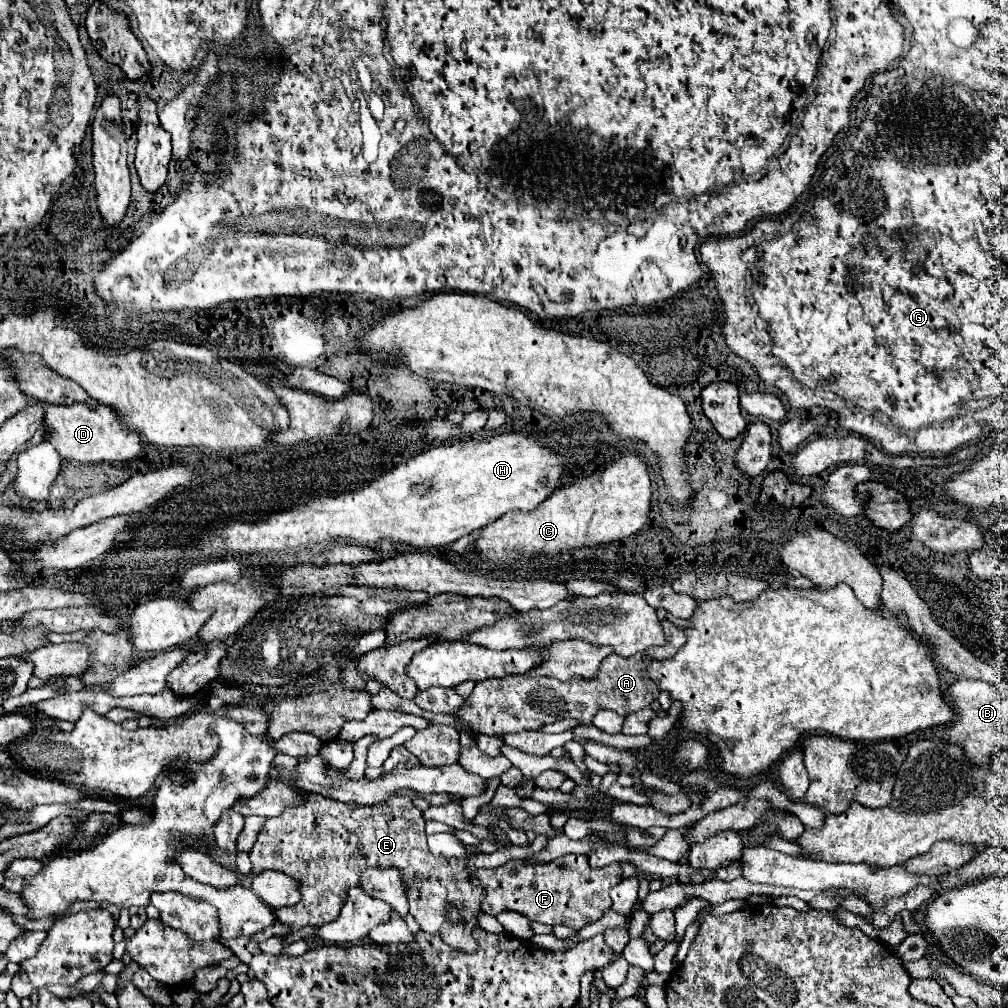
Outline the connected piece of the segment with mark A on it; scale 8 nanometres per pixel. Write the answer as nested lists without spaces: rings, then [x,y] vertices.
[[[661,620],[665,632],[665,646],[649,648],[643,654],[621,658],[607,656],[593,680],[573,678],[567,682],[555,678],[533,678],[533,676],[505,676],[489,678],[475,684],[473,692],[465,698],[465,708],[459,708],[455,718],[463,730],[475,730],[489,736],[503,736],[509,732],[521,730],[539,730],[547,724],[553,724],[559,718],[577,718],[579,722],[589,724],[599,710],[613,710],[619,716],[629,716],[647,708],[657,700],[659,688],[647,676],[647,666],[657,658],[671,658],[685,644],[685,634],[681,628],[673,626],[669,620]]]

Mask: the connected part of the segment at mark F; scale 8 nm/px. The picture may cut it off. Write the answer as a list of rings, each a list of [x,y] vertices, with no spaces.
[[[567,854],[549,864],[527,866],[521,860],[509,860],[499,868],[479,868],[471,876],[473,884],[485,888],[485,900],[481,900],[481,910],[487,914],[519,912],[527,918],[547,924],[547,926],[569,926],[581,930],[583,926],[597,922],[611,908],[609,890],[623,880],[623,870],[619,864],[609,864],[605,868],[593,870],[585,854]]]

